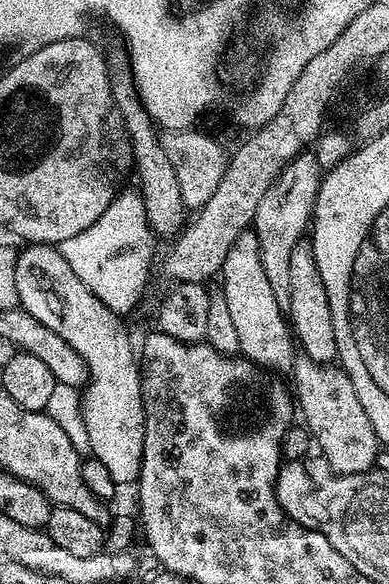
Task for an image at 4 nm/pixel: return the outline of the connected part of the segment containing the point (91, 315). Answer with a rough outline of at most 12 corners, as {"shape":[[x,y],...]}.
{"shape":[[61,248],[18,253],[21,308],[84,359],[90,453],[137,482],[146,412],[123,318]]}

